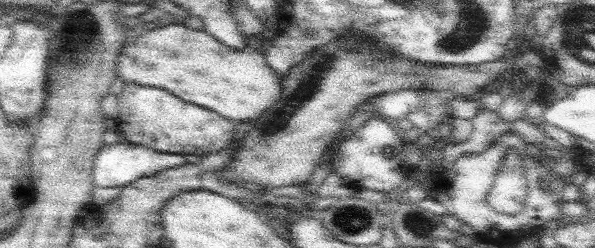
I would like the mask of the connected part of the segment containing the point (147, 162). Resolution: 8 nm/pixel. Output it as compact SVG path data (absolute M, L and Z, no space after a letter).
M122 140L115 144L103 144L99 154L96 156L93 170L93 187L126 187L128 183L141 177L154 175L158 171L172 169L184 163L197 165L202 160L201 155L182 155L180 153L161 153L148 149L144 145L132 145L132 143L122 143Z

